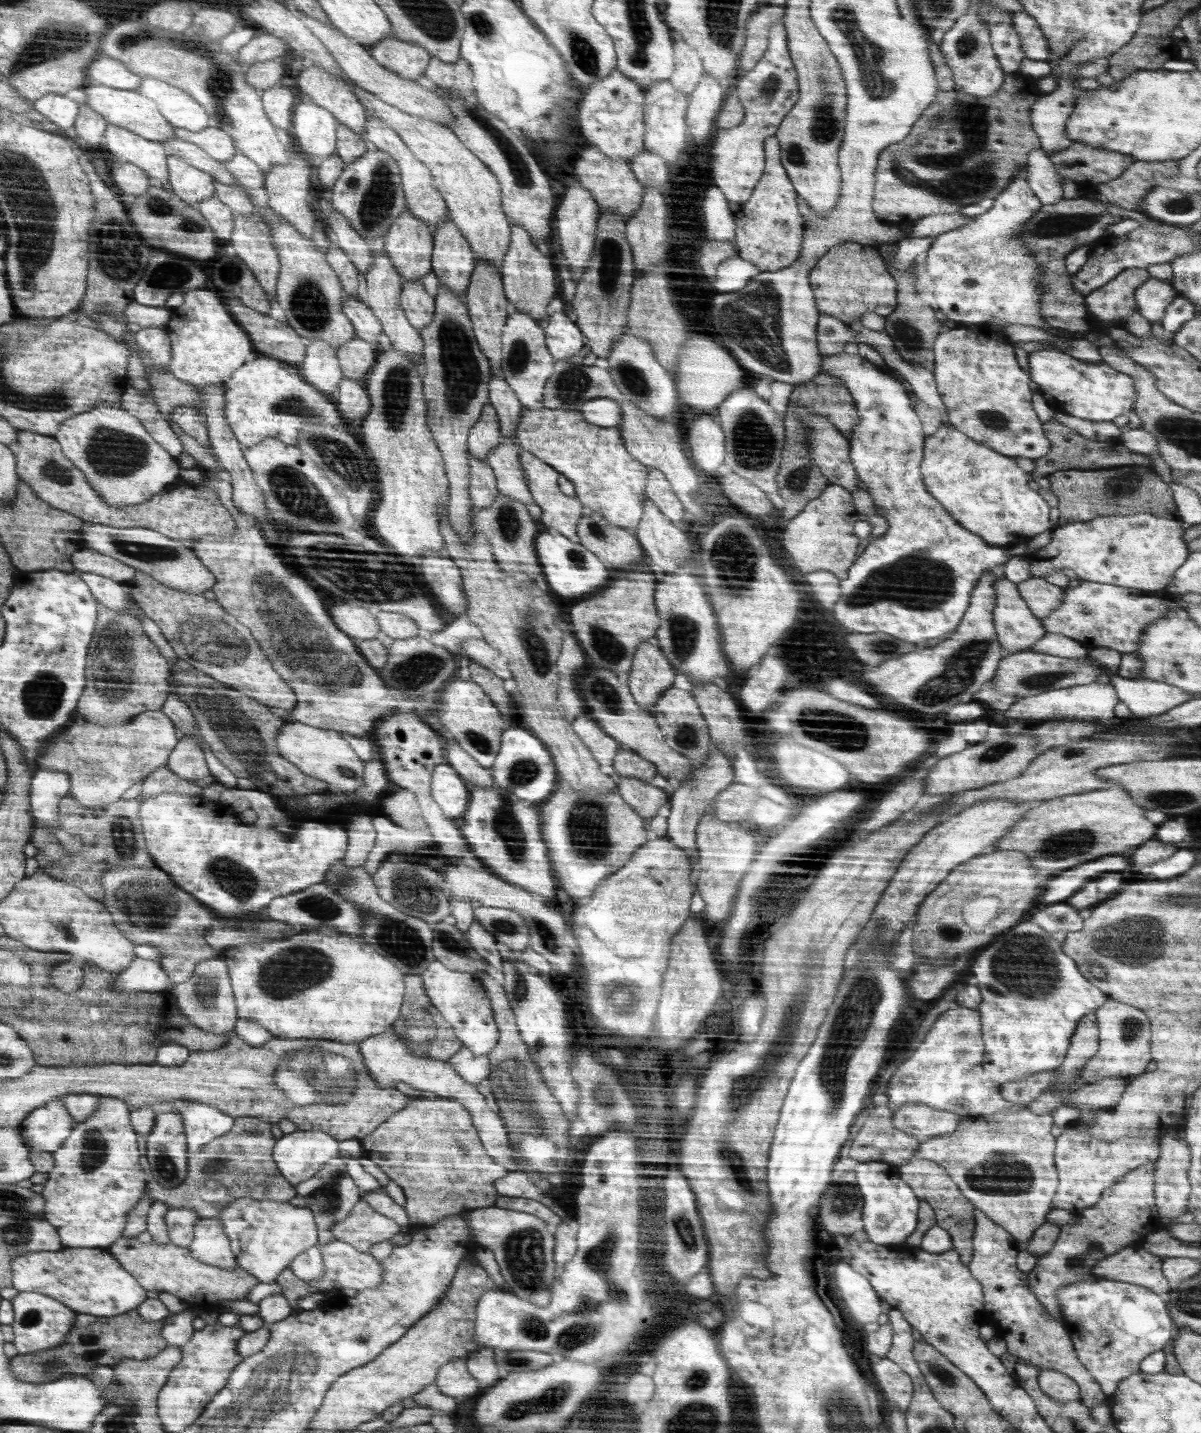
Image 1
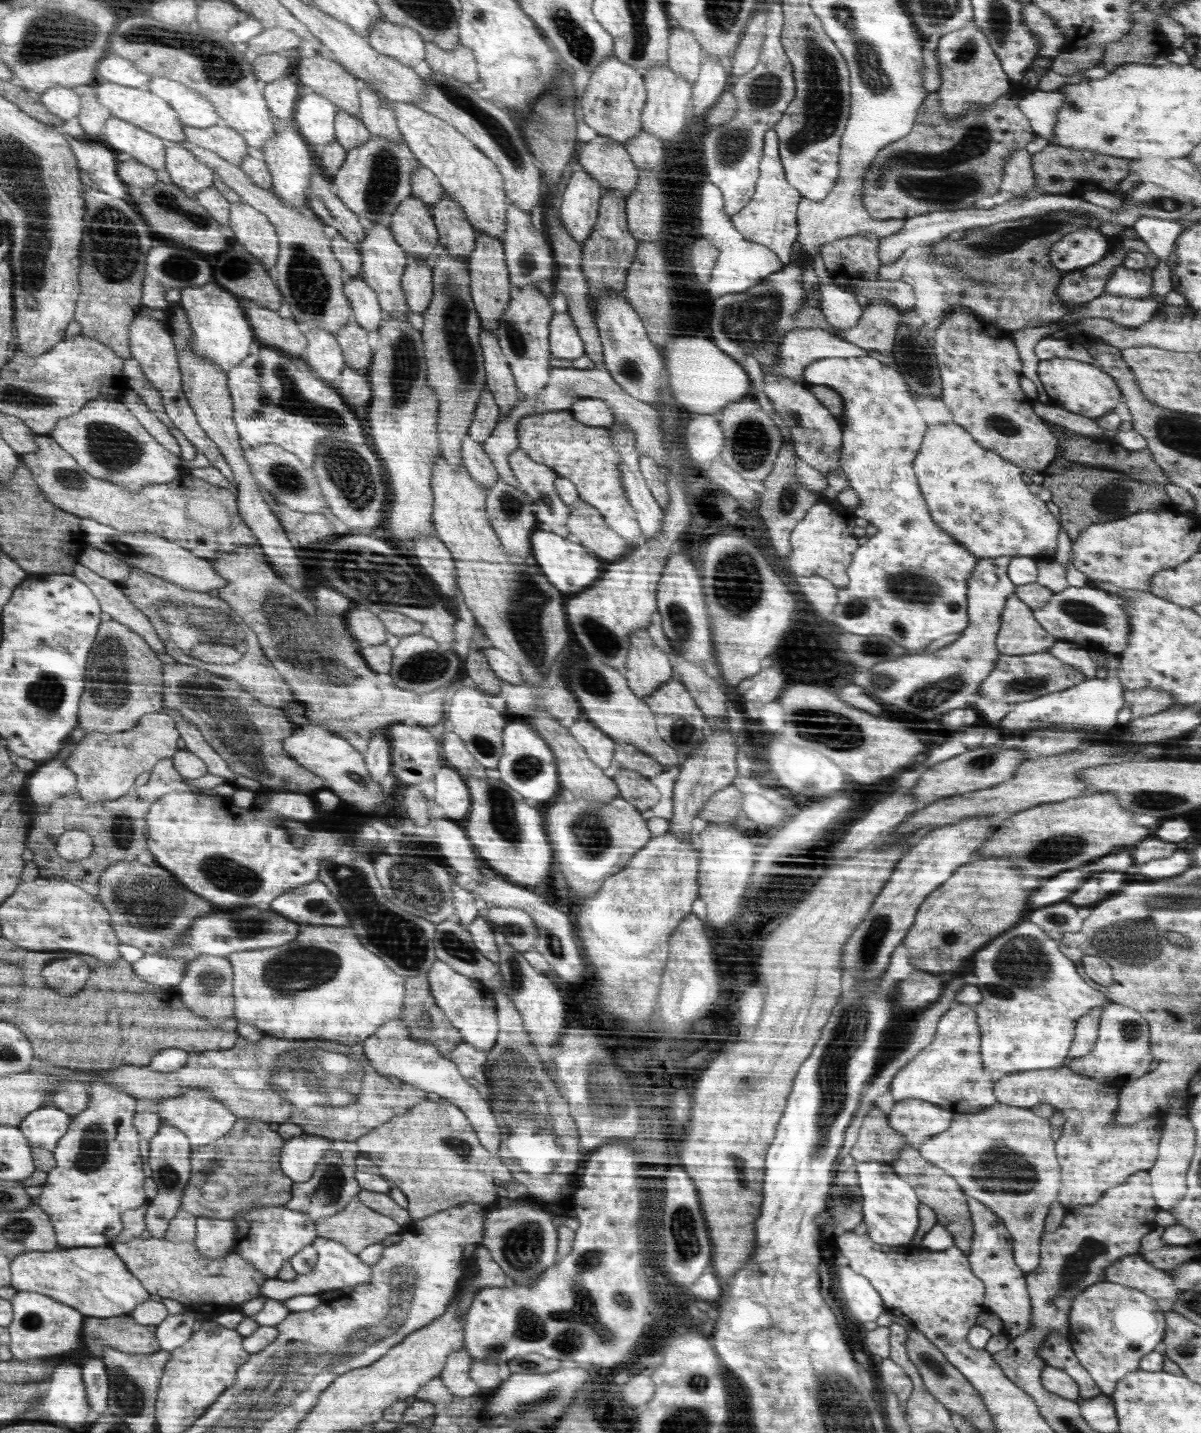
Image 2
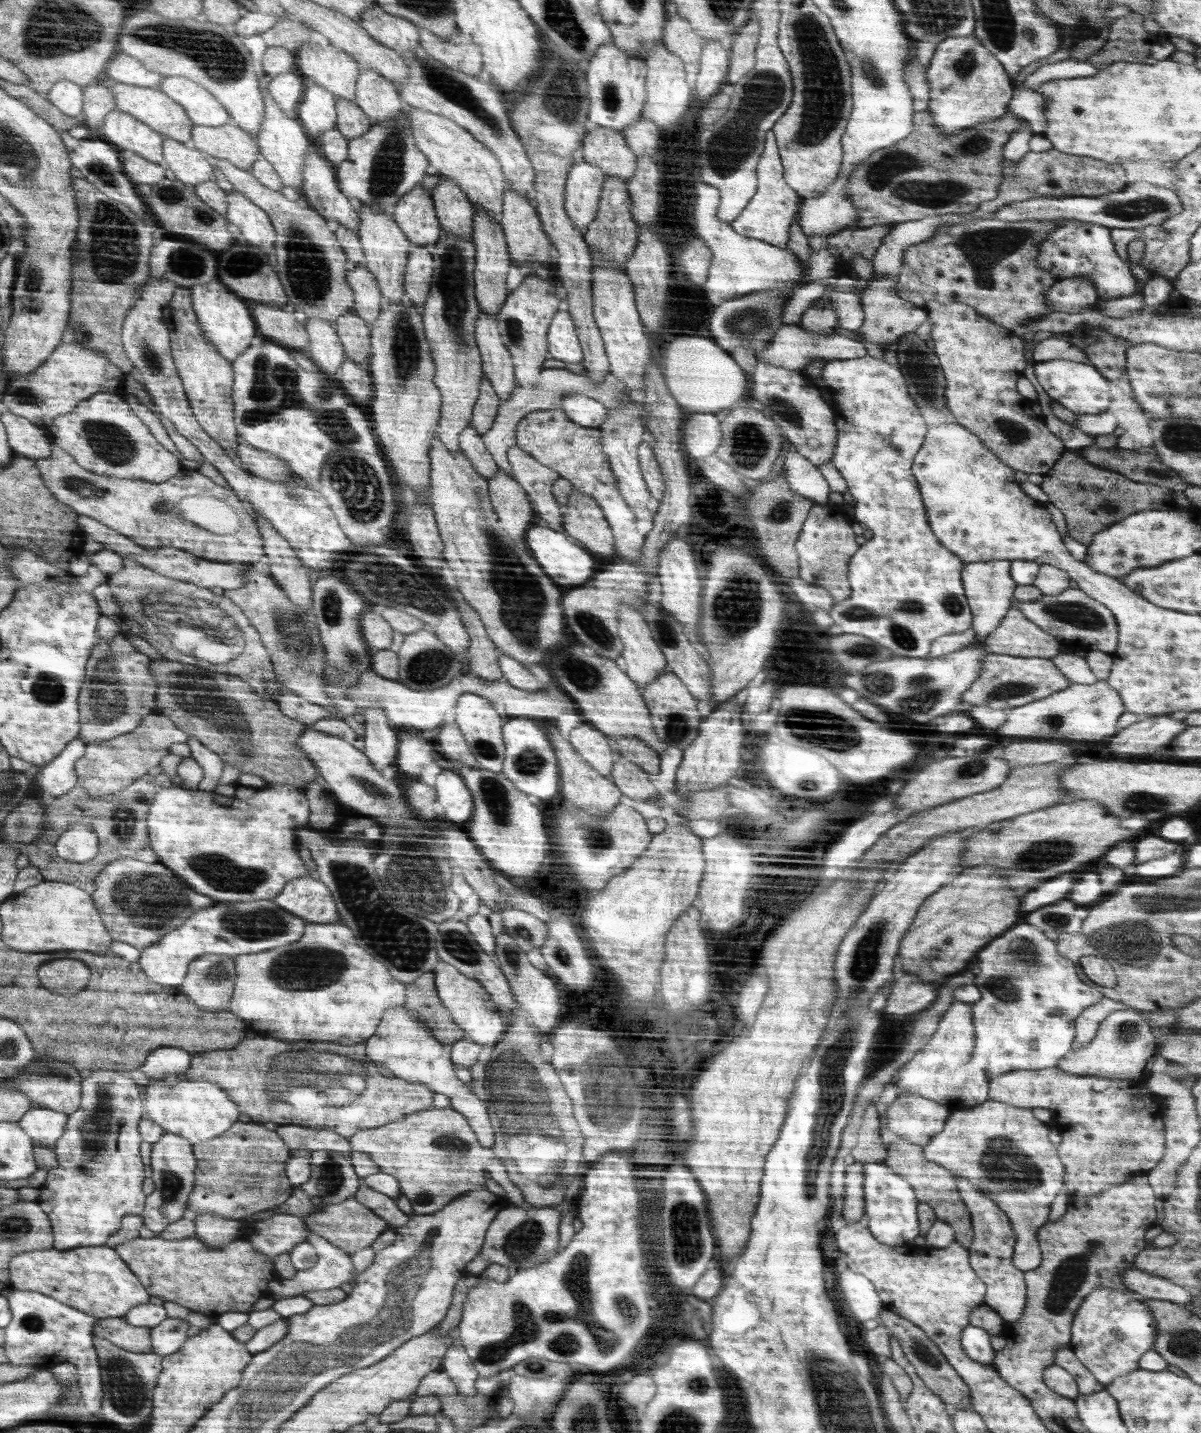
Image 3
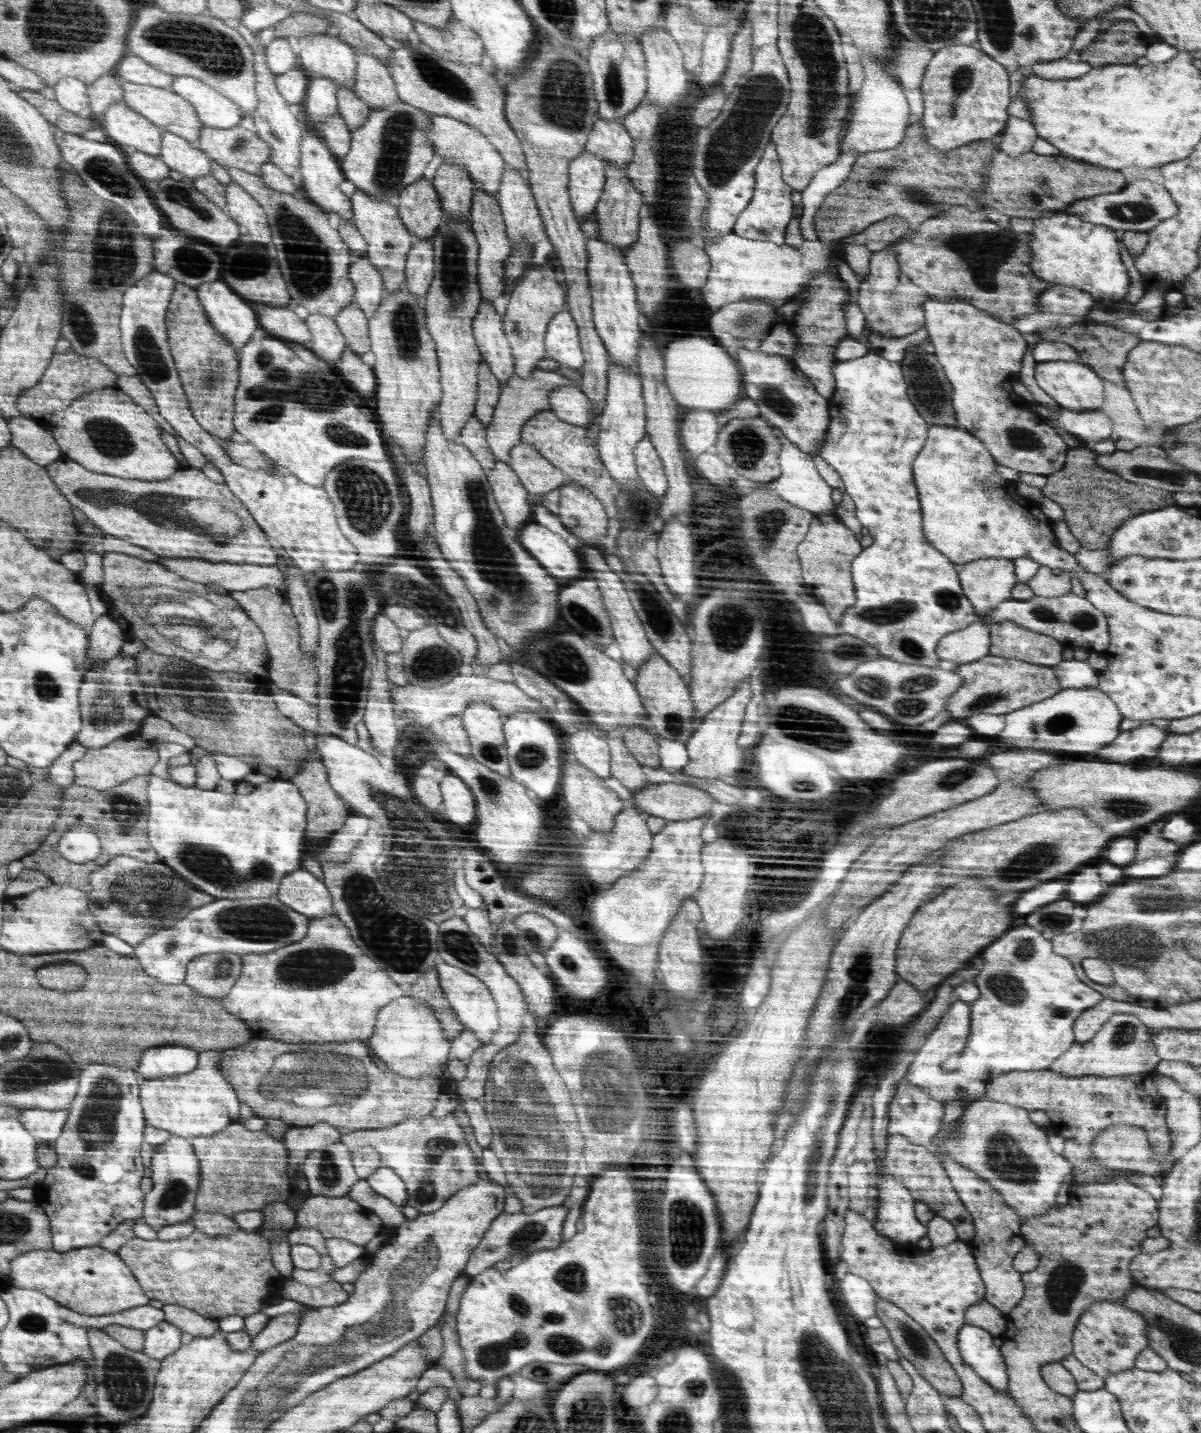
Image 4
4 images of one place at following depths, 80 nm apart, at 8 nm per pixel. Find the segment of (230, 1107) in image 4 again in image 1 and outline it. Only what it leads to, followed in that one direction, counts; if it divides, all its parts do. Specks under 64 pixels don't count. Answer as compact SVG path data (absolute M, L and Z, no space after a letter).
M176 1100L173 1103L173 1109L183 1116L189 1156L234 1128L236 1118L209 1103L196 1100Z

